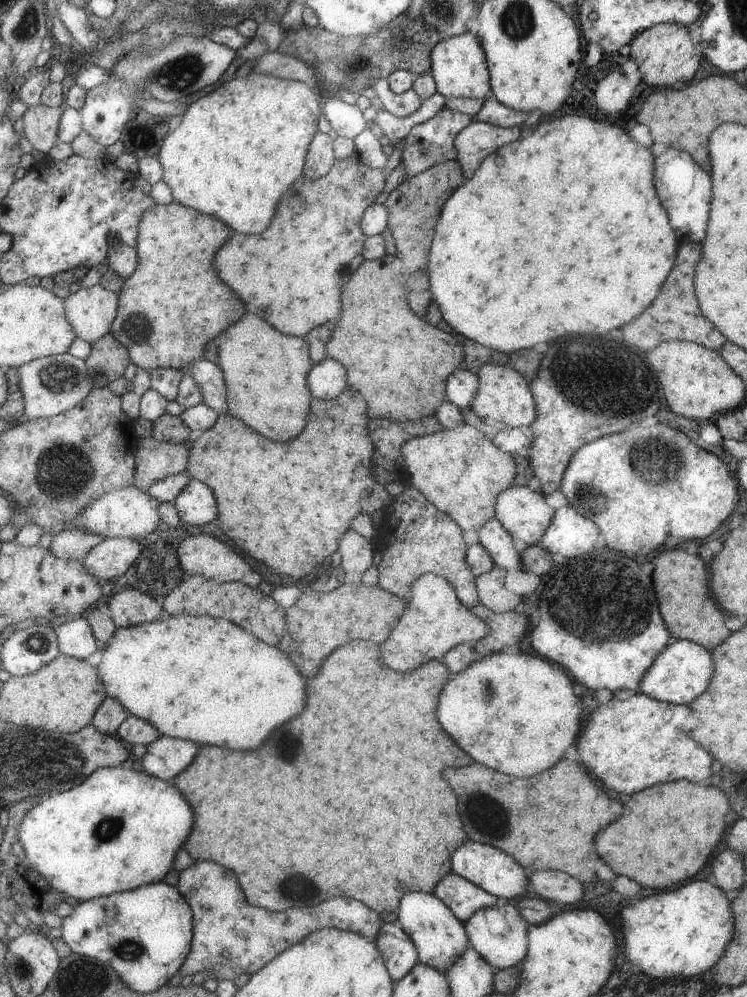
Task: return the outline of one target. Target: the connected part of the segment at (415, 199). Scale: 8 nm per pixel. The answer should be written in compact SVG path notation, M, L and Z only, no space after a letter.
M455 159L433 165L420 175L405 179L385 202L390 212L389 228L397 246L397 254L404 262L404 274L407 276L409 286L419 290L419 292L409 292L409 302L413 304L413 310L419 316L427 314L427 308L433 300L433 294L429 294L431 284L426 279L426 273L441 211L444 210L444 204L448 202L449 197L466 182L464 168L458 159Z

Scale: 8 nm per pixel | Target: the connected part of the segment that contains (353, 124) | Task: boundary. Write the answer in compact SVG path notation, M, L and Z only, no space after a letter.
M337 95L328 96L323 106L322 114L328 118L339 137L354 139L370 127L361 109L341 101Z

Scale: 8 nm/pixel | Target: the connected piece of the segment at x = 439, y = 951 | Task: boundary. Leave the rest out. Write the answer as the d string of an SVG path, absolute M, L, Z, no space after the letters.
M408 892L401 899L398 923L412 936L420 952L420 962L447 974L460 956L471 946L466 923L463 922L435 893Z

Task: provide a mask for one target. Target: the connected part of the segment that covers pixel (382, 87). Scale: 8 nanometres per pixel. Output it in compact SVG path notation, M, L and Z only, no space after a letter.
M385 77L372 79L369 84L375 92L378 104L383 106L383 110L397 118L405 118L417 112L422 102L419 93L415 89L401 94L394 93L386 79Z

